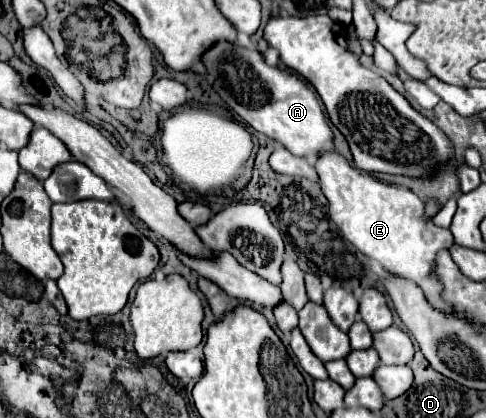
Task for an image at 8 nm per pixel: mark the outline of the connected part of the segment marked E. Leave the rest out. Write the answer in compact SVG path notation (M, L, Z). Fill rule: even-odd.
M324 153L316 161L318 183L328 199L328 215L358 251L378 261L390 275L410 279L422 287L426 299L438 311L450 311L450 303L442 303L442 283L434 275L434 259L438 251L450 249L454 237L448 229L440 229L424 213L424 203L408 189L386 185L352 167L340 153Z

